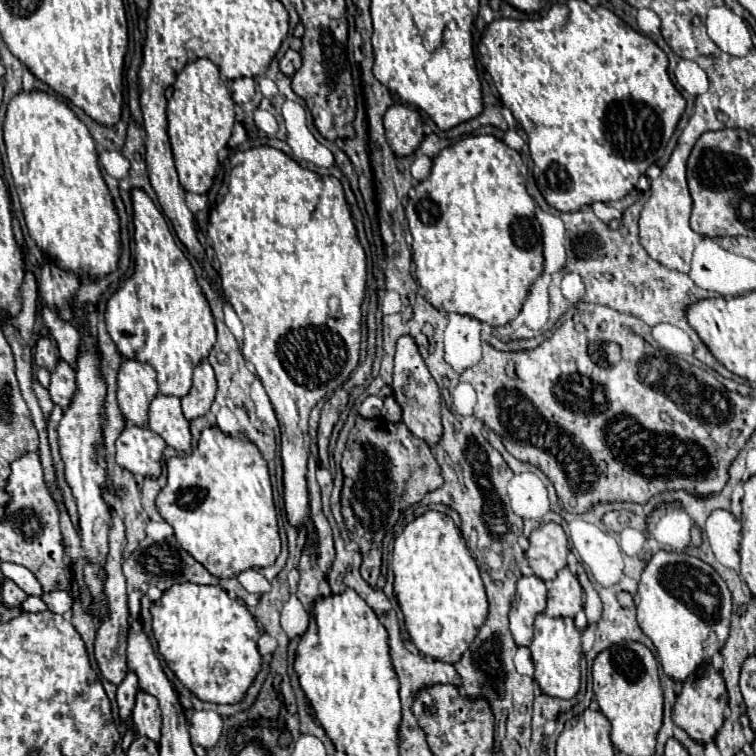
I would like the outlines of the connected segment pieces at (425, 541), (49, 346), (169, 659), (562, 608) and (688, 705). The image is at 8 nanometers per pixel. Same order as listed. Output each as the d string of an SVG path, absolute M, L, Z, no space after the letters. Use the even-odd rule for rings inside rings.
M430 510L410 522L394 542L392 570L394 596L414 646L434 660L458 662L486 620L486 592L478 566L452 518Z
M48 336L40 338L36 342L36 352L34 352L34 362L40 368L48 368L50 372L54 370L56 362L58 362L58 350L56 350L56 342Z
M184 582L166 590L150 612L162 658L196 698L212 704L238 704L246 696L262 666L256 648L262 632L244 604L230 598L220 586Z
M568 568L560 570L558 576L550 582L546 614L550 618L564 618L564 616L574 618L582 606L584 606L584 590L578 578L572 576Z
M708 668L698 680L694 680L694 684L690 684L690 680L688 680L682 686L682 692L680 692L680 696L676 698L676 704L674 704L672 720L676 722L676 726L686 730L688 736L694 742L708 744L708 742L716 740L716 736L718 736L718 732L724 724L726 706L728 706L728 692L726 692L724 680L714 668Z

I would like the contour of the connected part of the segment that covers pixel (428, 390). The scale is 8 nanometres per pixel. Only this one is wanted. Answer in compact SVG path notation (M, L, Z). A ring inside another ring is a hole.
M404 336L398 340L398 348L396 348L396 360L394 360L394 398L402 408L402 422L406 424L406 428L420 440L424 440L430 448L434 448L440 438L442 438L442 422L440 422L440 404L442 404L442 394L432 378L432 374L428 372L418 346L412 338Z

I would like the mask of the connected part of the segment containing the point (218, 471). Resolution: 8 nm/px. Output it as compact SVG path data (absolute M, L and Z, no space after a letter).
M218 428L204 430L196 452L190 456L168 460L168 484L158 494L156 506L160 516L174 528L180 548L194 556L194 560L198 560L216 578L232 578L242 570L266 568L274 564L280 554L280 536L268 466L250 442L226 436Z

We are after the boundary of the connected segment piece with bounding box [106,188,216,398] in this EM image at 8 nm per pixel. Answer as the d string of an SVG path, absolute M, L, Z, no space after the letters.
M134 188L132 190L132 206L134 206L134 242L136 242L136 270L132 278L124 280L122 286L114 292L106 306L106 324L112 342L118 352L128 360L138 360L150 364L158 374L158 388L164 396L184 398L192 388L192 372L194 368L208 356L216 342L216 326L208 302L204 300L200 286L196 282L194 270L184 256L184 252L176 246L174 236L166 224L164 214L154 206L146 192Z

